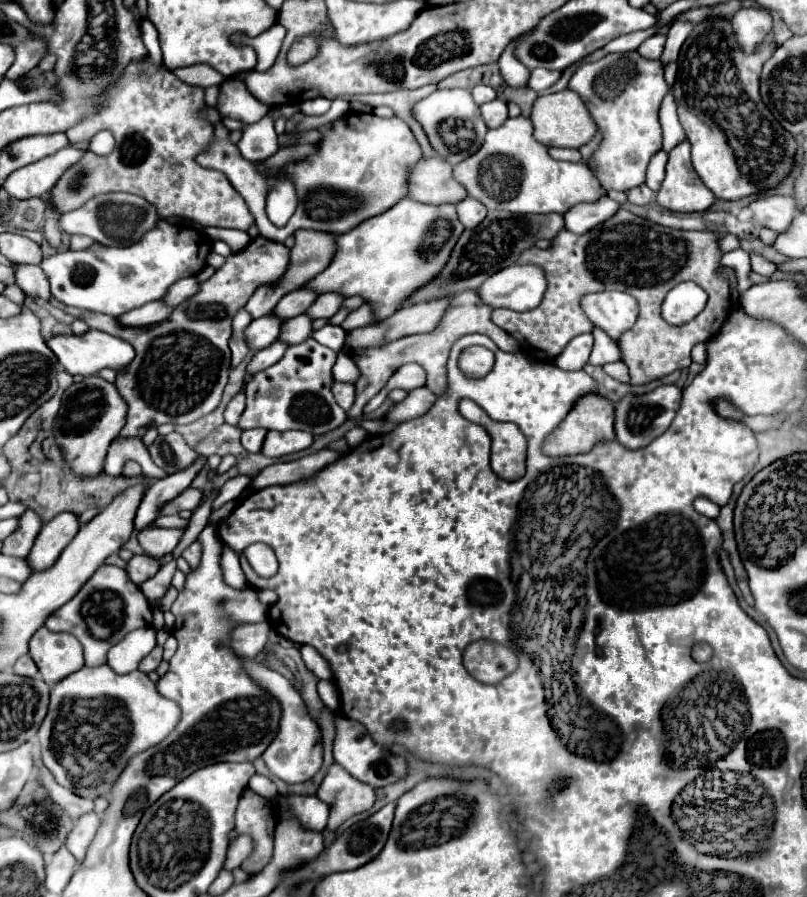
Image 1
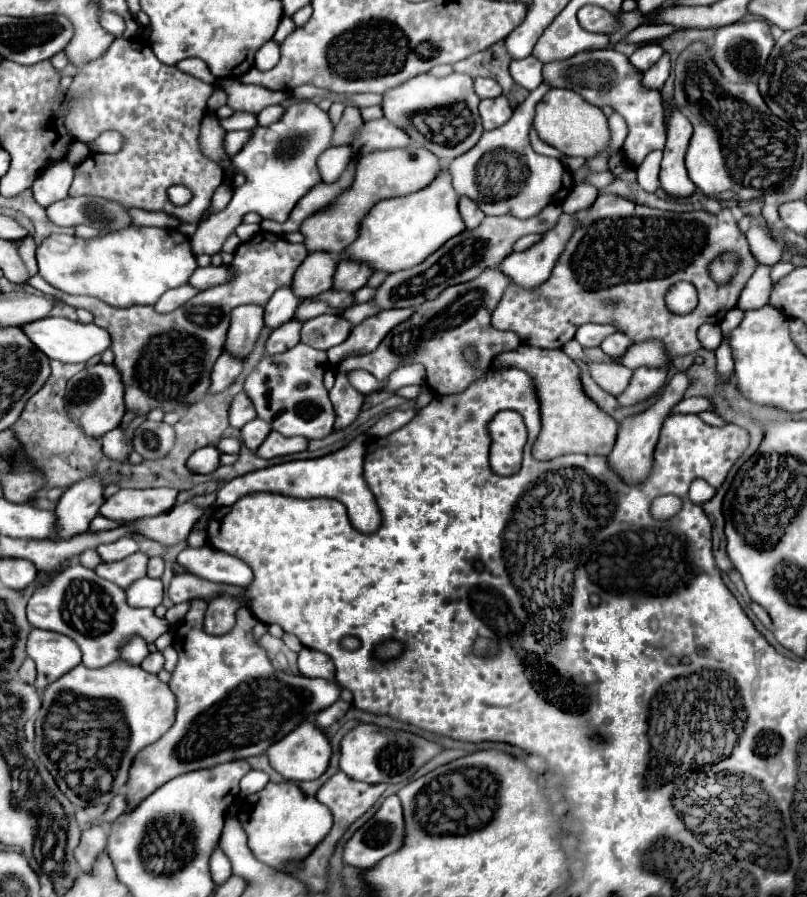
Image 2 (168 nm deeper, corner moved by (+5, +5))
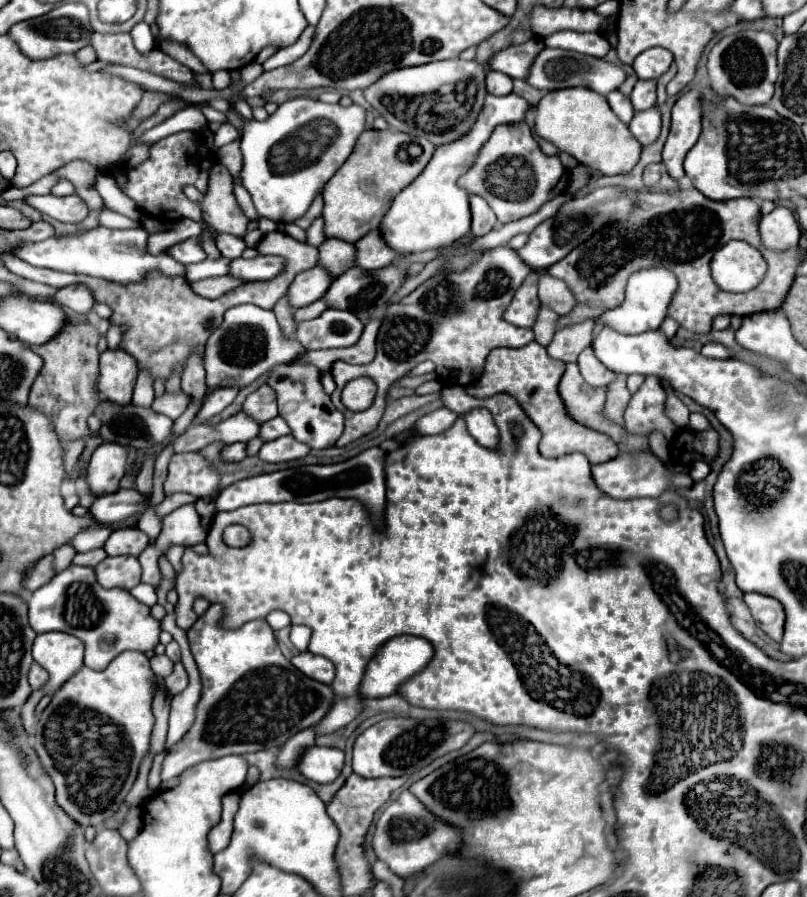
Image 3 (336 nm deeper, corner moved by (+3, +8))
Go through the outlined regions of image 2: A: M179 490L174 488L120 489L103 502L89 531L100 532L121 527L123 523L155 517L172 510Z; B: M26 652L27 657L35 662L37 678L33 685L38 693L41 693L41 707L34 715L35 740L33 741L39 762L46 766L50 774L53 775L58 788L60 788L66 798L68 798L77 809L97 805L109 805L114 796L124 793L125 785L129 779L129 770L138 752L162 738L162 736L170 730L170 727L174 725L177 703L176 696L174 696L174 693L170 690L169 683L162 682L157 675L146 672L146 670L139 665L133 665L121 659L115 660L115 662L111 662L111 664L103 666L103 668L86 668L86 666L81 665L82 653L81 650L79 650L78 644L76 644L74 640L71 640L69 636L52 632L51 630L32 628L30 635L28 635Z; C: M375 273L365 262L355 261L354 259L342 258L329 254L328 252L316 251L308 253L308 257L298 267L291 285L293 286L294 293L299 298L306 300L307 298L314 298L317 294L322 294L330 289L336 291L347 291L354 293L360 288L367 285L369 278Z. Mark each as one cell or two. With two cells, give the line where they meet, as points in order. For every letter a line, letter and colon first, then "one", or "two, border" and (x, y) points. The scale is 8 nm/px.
A: two, border (99, 514), (111, 519), (122, 523)
B: two, border (80, 665), (76, 665), (52, 681), (41, 693)
C: two, border (339, 259), (332, 279), (333, 288)

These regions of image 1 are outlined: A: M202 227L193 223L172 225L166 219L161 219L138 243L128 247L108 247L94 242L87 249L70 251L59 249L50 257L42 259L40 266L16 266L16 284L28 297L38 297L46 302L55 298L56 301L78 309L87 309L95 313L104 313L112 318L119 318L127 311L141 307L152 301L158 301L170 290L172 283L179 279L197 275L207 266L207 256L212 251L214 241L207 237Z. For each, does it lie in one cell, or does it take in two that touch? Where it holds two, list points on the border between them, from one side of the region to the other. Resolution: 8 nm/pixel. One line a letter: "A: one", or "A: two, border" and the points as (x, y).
A: two, border (40, 266), (49, 283), (52, 297)

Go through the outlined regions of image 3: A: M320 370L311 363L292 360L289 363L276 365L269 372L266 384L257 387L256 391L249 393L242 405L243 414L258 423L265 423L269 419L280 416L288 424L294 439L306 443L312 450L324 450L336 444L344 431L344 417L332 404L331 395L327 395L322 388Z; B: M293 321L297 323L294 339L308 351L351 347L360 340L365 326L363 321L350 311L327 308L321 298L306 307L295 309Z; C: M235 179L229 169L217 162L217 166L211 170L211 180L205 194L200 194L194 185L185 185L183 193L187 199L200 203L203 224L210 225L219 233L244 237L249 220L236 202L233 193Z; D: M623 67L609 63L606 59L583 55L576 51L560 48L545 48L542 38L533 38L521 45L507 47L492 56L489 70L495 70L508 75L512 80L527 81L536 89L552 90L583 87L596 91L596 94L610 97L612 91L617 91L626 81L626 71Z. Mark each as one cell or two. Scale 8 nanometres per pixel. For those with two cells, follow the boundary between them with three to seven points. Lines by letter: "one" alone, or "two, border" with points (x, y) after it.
A: two, border (265, 384), (270, 387), (275, 397), (278, 415)
B: two, border (327, 308), (318, 316), (300, 321), (297, 324)
C: one
D: two, border (545, 48), (535, 57), (531, 64), (527, 80)

